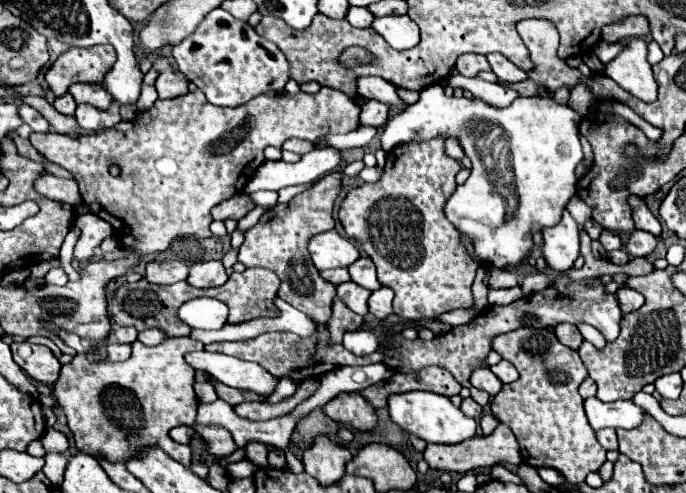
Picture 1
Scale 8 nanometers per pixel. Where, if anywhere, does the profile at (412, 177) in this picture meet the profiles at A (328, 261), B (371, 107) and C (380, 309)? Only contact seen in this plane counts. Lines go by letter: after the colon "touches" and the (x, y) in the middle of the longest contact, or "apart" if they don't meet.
A: touches (353, 241)
B: apart
C: touches (393, 296)

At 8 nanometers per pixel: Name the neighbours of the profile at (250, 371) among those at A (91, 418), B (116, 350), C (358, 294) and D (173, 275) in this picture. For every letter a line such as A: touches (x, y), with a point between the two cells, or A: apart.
A: touches (186, 360)
B: apart
C: apart
D: apart

